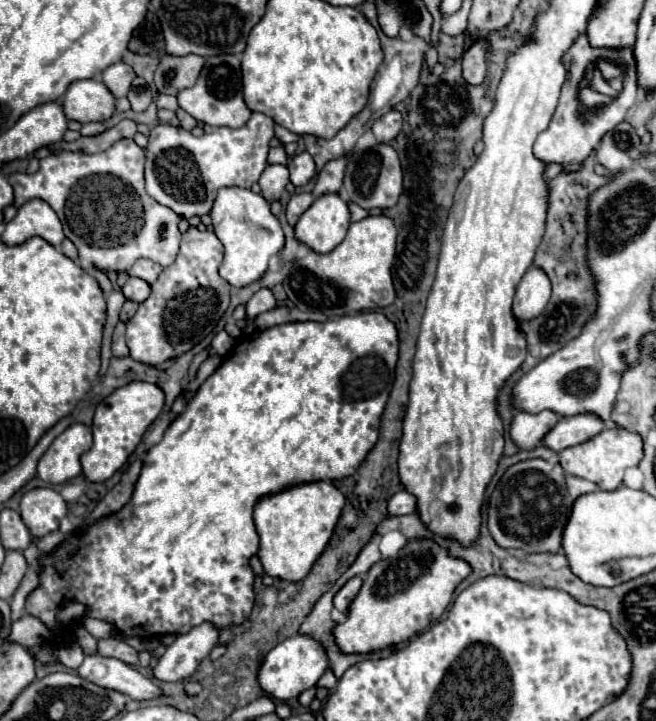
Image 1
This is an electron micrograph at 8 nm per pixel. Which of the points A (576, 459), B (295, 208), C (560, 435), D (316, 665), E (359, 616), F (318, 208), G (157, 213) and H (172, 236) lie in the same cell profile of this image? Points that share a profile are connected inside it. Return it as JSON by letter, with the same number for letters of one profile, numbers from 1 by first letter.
{"A":1,"B":2,"C":3,"D":4,"E":5,"F":6,"G":7,"H":7}

